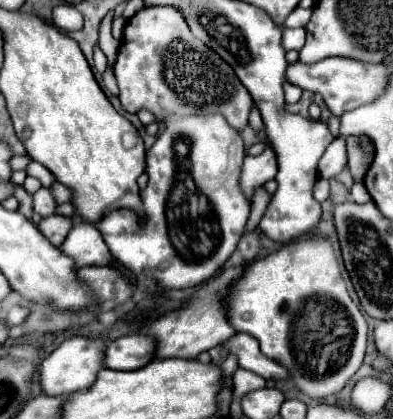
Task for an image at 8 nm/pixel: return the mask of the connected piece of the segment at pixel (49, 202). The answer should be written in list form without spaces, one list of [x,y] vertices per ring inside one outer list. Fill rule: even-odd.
[[[47,188],[37,190],[37,192],[33,194],[33,200],[35,200],[35,202],[33,202],[35,212],[39,212],[43,218],[47,218],[47,216],[55,214],[55,206],[57,206],[57,202],[53,202],[51,192],[49,192]]]

